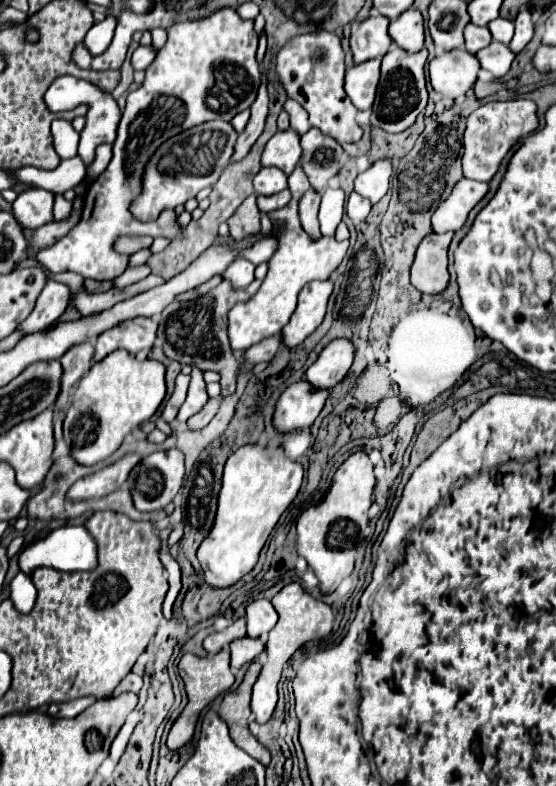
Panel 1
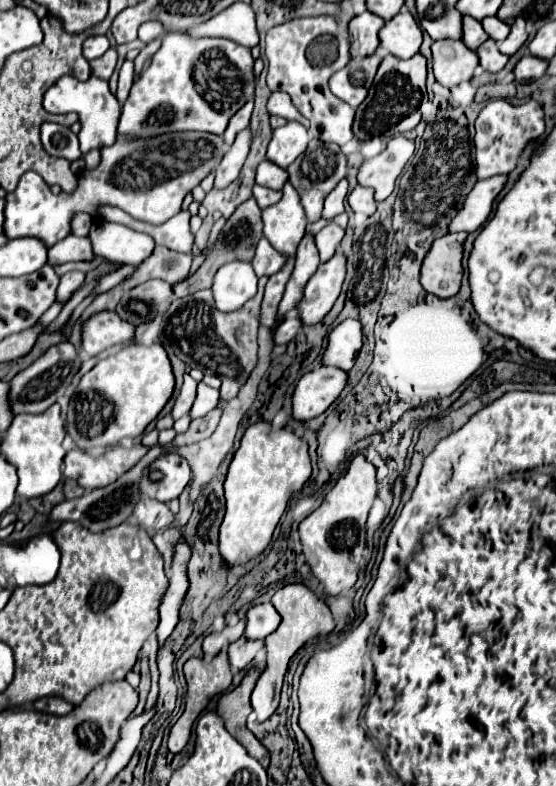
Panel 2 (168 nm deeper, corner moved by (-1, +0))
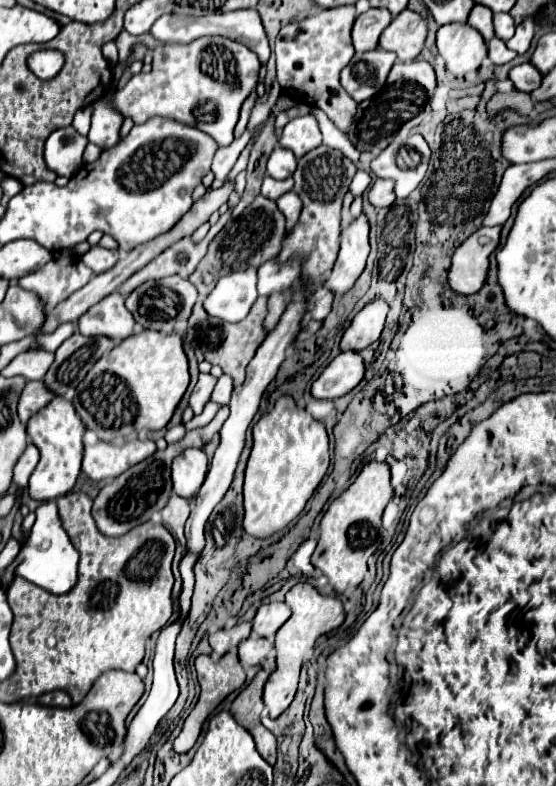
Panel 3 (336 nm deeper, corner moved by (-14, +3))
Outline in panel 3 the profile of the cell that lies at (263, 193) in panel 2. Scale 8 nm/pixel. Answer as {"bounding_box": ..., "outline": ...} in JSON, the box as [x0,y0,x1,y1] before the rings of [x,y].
{"bounding_box":[262,177,294,201],"outline":[[[264,177],[264,185],[262,185],[262,195],[276,201],[278,197],[282,197],[284,193],[288,193],[294,187],[292,179],[284,179],[284,181],[276,181],[272,177]]]}

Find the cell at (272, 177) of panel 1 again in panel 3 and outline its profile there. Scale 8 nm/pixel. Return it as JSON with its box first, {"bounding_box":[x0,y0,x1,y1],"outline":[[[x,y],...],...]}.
{"bounding_box":[268,145,296,179],"outline":[[[280,145],[272,151],[268,159],[268,175],[272,179],[288,179],[296,171],[296,157],[288,149],[280,149]]]}

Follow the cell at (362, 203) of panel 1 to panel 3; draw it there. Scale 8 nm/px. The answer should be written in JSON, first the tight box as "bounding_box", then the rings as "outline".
{"bounding_box":[368,179,396,209],"outline":[[[378,179],[374,185],[370,185],[368,189],[368,201],[376,207],[376,209],[382,209],[382,207],[392,207],[396,195],[394,195],[394,185],[392,181],[388,179]]]}

